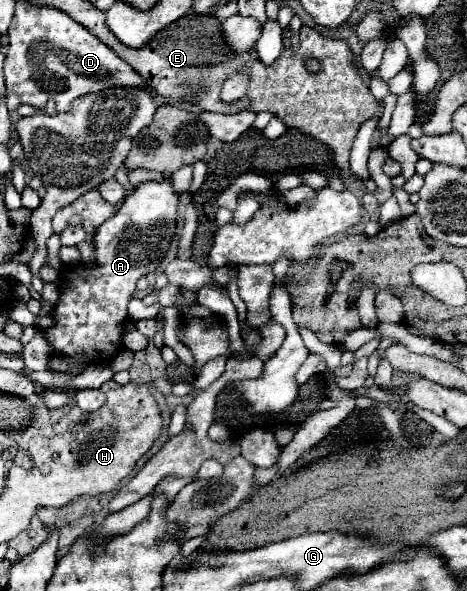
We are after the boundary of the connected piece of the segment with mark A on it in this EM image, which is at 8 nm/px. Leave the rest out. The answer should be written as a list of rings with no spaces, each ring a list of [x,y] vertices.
[[[170,177],[140,183],[120,203],[116,215],[98,227],[94,237],[98,265],[60,271],[66,287],[62,289],[58,305],[52,311],[56,325],[48,329],[48,341],[54,351],[72,357],[82,355],[76,357],[80,363],[94,363],[114,357],[122,345],[118,325],[126,319],[126,305],[136,291],[136,281],[158,271],[170,243],[174,241],[178,227],[178,205],[180,193],[174,191]]]

